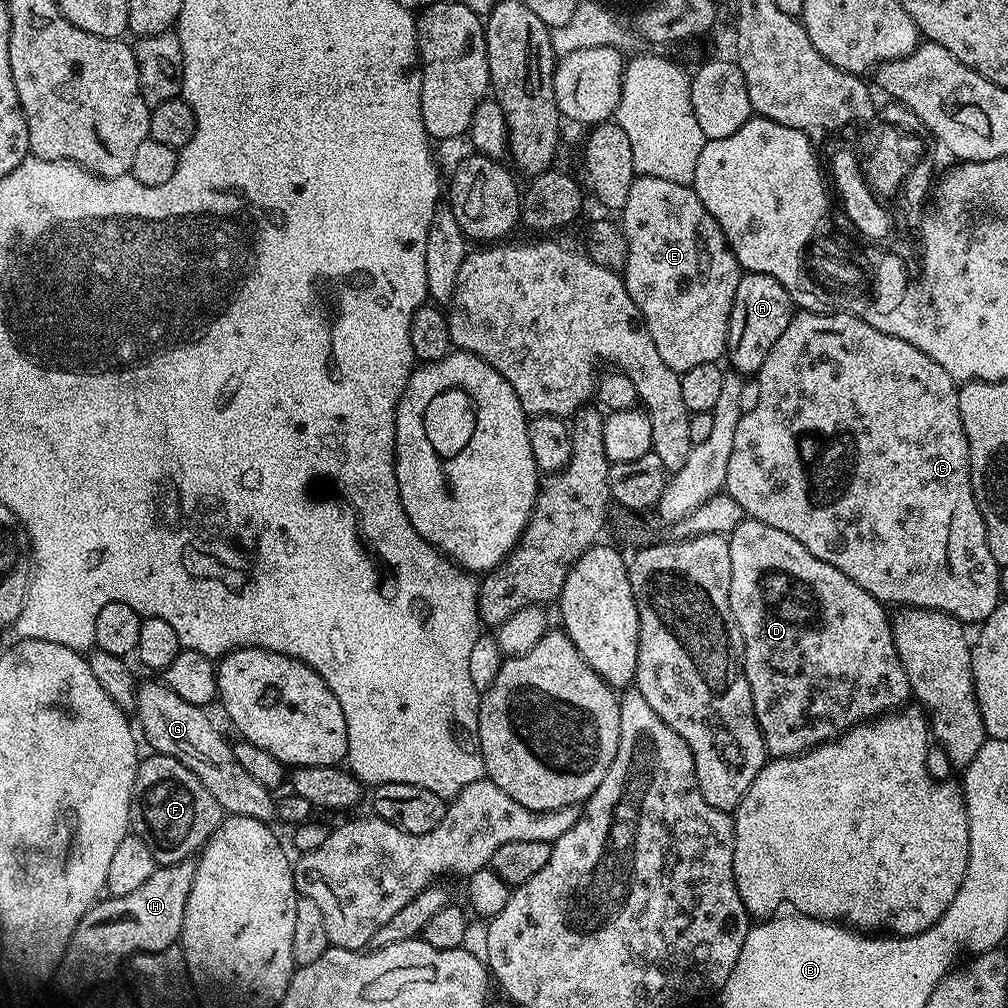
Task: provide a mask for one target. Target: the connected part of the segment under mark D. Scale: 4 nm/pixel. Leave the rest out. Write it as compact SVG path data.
M741 520L728 536L728 545L730 610L742 634L746 682L750 682L754 714L769 757L800 756L843 736L855 724L909 703L906 670L894 646L892 621L885 605L846 578L842 570L814 558L802 542L766 526L766 522Z

